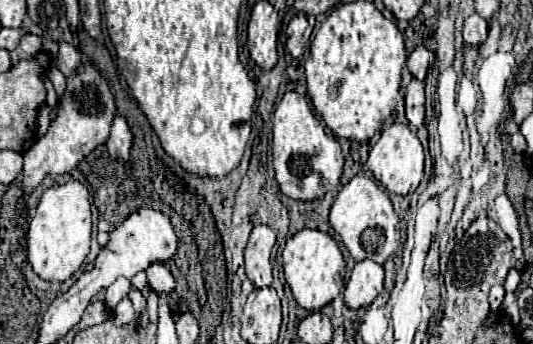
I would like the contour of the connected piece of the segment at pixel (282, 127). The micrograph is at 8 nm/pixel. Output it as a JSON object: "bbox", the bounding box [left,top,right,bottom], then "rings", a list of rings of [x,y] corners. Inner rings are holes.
{"bbox":[273,92,343,202],"rings":[[[287,92],[273,114],[273,168],[279,190],[285,196],[303,202],[317,200],[331,190],[339,182],[343,170],[339,142],[325,132],[321,120],[317,120],[307,100],[297,92]],[[321,180],[325,180],[327,186],[321,186]]]}

